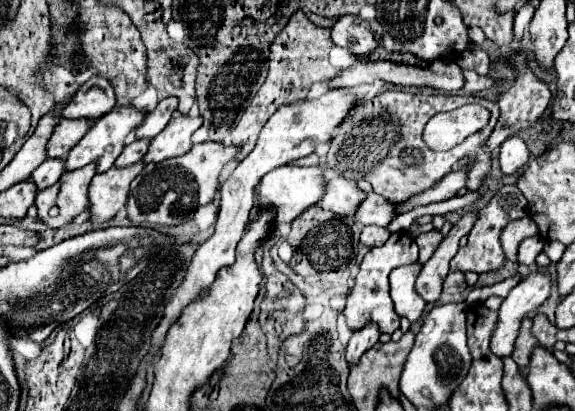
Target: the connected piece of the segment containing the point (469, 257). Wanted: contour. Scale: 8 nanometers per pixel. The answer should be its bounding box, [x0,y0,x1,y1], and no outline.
[450,185,528,273]

